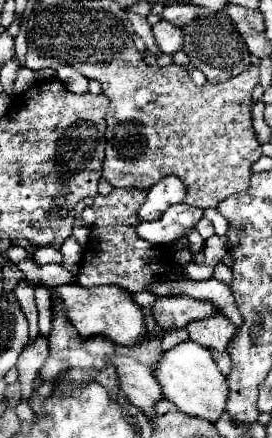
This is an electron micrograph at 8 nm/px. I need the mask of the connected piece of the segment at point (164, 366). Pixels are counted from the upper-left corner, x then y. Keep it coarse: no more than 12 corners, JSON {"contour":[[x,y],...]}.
{"contour":[[193,340],[155,366],[163,396],[215,422],[227,380]]}

